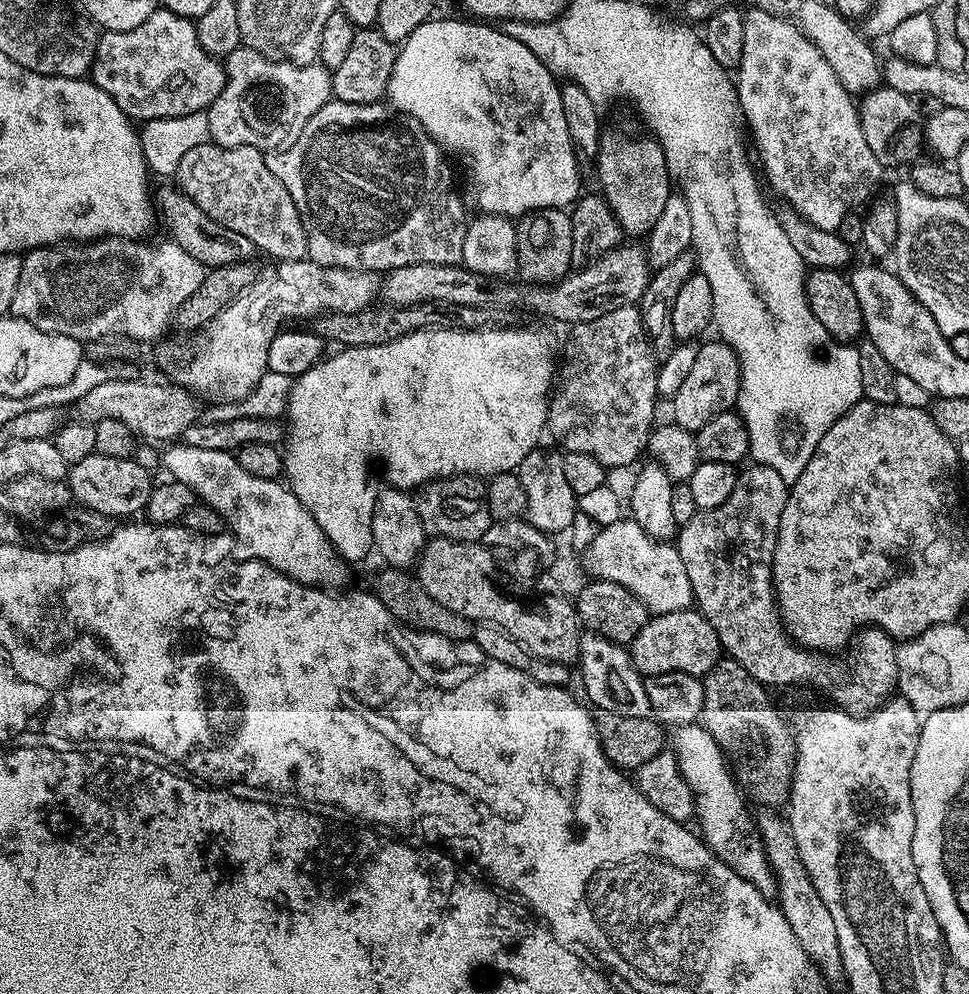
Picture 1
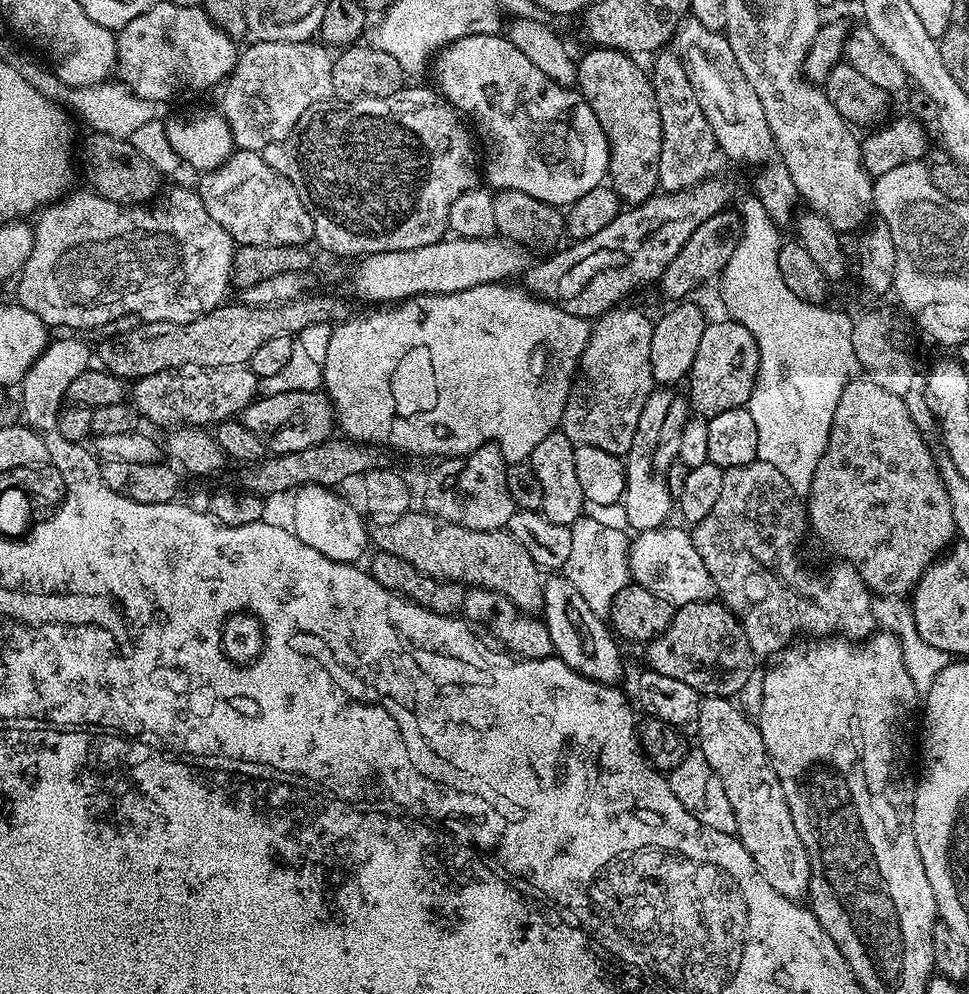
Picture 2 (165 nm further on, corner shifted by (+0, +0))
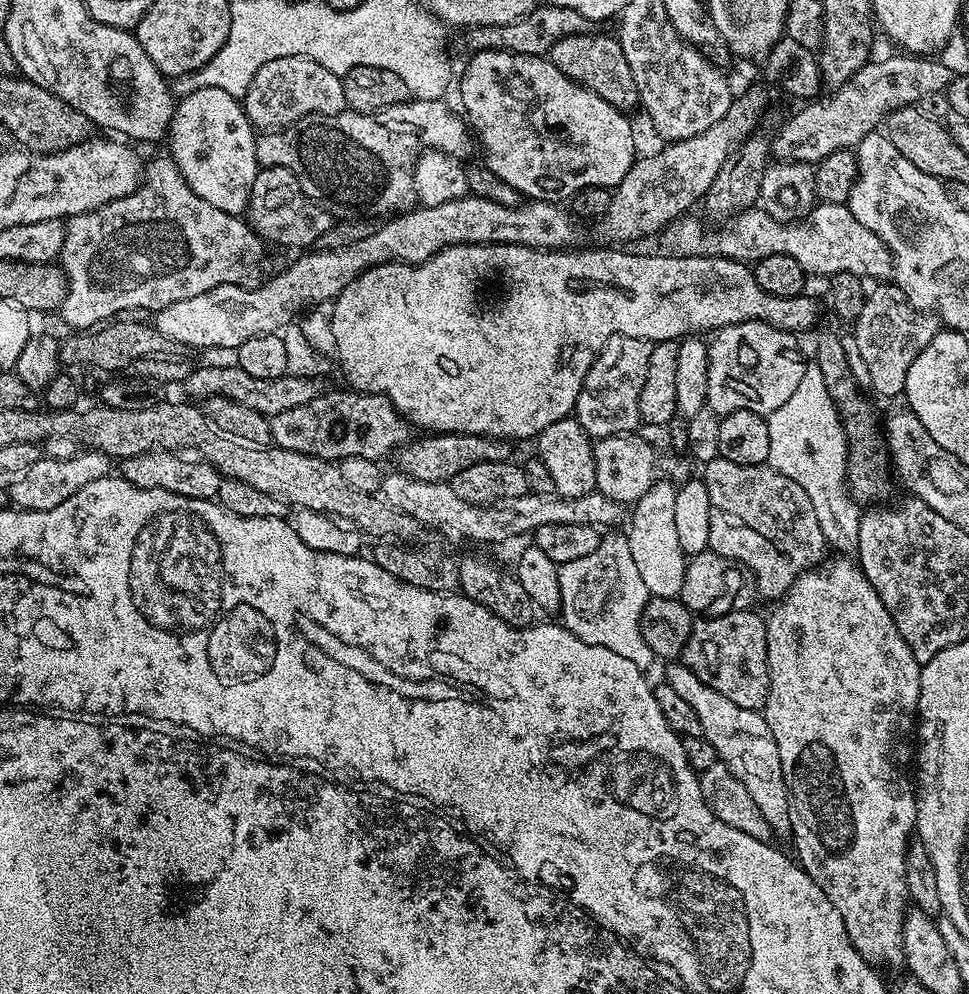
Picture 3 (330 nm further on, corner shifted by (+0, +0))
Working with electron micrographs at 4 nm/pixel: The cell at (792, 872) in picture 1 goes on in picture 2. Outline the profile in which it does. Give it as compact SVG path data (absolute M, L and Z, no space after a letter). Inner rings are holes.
M710 696L701 699L698 714L698 750L710 762L710 770L718 774L722 787L726 789L726 798L730 798L730 806L734 806L736 819L736 836L742 846L754 858L762 878L778 890L788 900L803 901L808 896L808 887L812 881L810 858L806 854L806 846L802 846L802 838L798 838L798 830L794 830L794 818L790 818L790 806L786 802L786 794L782 794L782 782L778 782L778 774L768 761L768 751L762 742L762 734L755 723L744 717L740 708L735 708L731 699L723 696Z

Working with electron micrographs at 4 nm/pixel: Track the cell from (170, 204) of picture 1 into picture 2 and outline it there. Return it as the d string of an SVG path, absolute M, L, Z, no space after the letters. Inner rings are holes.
M89 131L80 148L78 164L84 167L84 176L89 180L96 195L105 196L119 204L144 206L156 196L162 173L134 148L129 139L116 139L110 134Z

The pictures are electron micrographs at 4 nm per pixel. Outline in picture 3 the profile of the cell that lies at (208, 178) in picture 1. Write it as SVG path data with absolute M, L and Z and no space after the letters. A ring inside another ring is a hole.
M260 168L250 190L250 202L246 213L247 223L262 240L281 244L284 248L308 250L315 245L326 230L330 230L334 217L321 204L315 204L302 190L298 178L285 168Z

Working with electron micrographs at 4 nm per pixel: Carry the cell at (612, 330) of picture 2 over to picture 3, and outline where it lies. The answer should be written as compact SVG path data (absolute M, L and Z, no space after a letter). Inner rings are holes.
M612 336L598 354L594 366L590 368L584 379L584 385L574 409L574 418L580 423L584 433L591 436L593 441L632 434L637 431L636 427L641 427L638 398L642 394L642 386L646 386L646 370L650 370L652 346L653 341L643 340L640 336Z

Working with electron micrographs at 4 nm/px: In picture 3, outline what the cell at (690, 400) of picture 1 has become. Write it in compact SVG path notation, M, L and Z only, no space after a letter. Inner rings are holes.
M747 320L719 329L708 344L708 374L711 391L713 393L744 392L743 407L767 418L774 410L778 410L778 406L786 406L786 402L794 395L794 390L798 390L804 377L806 371L804 352L796 340L799 339L793 333L770 326L764 320Z

